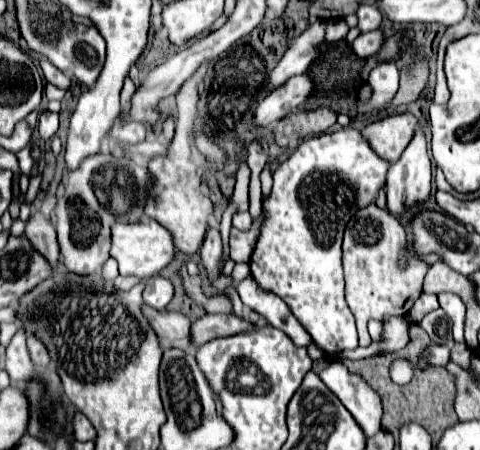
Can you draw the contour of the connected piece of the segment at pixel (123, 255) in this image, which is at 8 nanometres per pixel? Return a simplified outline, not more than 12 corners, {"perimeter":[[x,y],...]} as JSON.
{"perimeter":[[155,220],[113,224],[111,256],[123,276],[149,278],[175,258]]}

